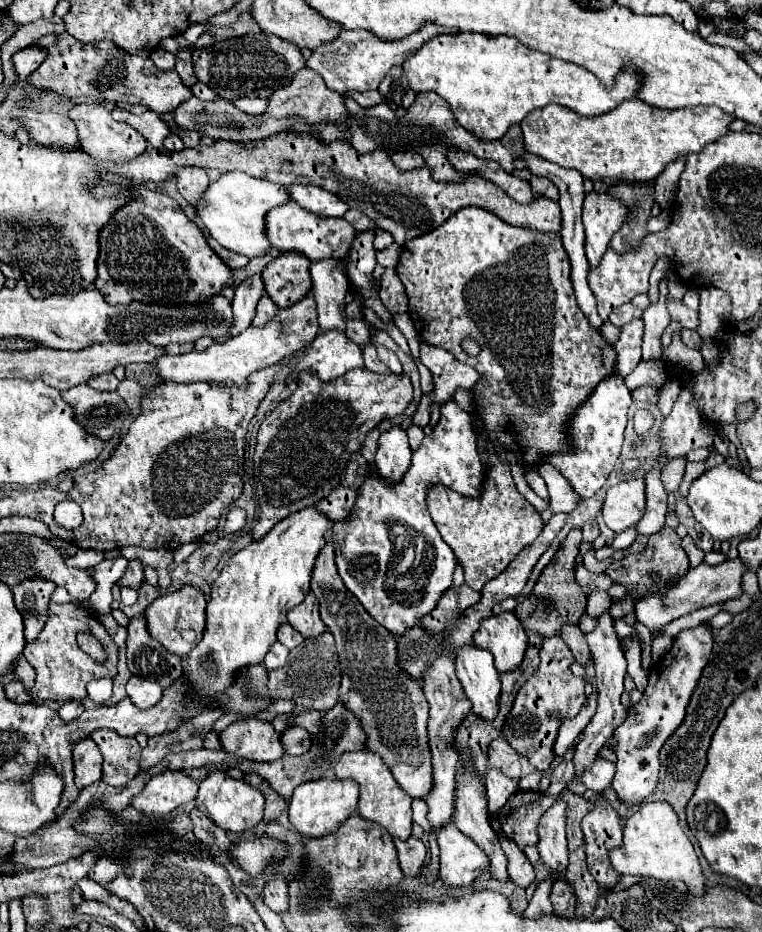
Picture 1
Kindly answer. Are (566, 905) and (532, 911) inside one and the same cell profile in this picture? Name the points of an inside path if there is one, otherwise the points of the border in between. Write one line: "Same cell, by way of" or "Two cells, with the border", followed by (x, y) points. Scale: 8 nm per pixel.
Two cells, with the border (552, 913), (553, 907), (551, 901), (549, 900), (549, 894), (552, 888), (553, 880)

